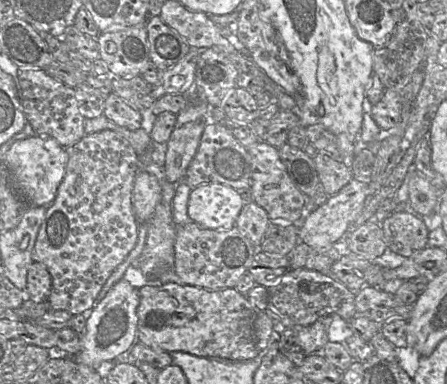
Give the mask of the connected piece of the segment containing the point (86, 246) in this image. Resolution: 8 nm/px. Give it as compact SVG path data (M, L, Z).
M112 130L85 135L68 150L65 175L54 201L46 208L32 257L43 263L51 275L52 287L47 300L50 310L67 311L76 316L93 308L103 285L137 243L139 223L133 210L132 190L142 167L129 141Z

